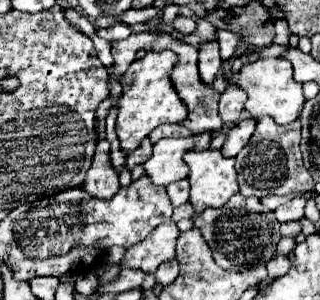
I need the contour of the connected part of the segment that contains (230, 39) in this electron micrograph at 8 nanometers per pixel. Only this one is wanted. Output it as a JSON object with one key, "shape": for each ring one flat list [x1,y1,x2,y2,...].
{"shape":[[216,30,216,36,218,36,218,44,220,44,220,56,224,60,230,58,230,56,234,56,234,50,238,46,240,36,238,34,232,34,228,30]]}

